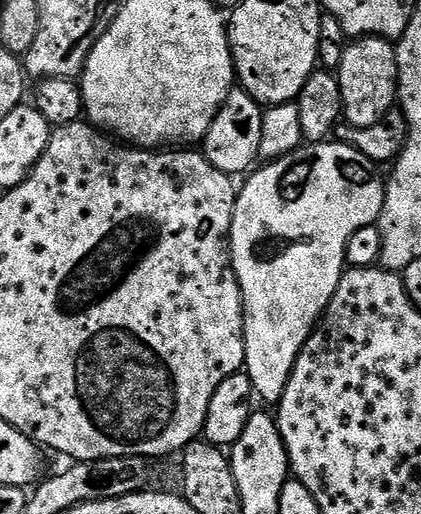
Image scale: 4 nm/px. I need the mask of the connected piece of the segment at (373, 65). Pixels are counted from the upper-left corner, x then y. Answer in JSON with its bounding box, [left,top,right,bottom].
[337,36,399,128]

